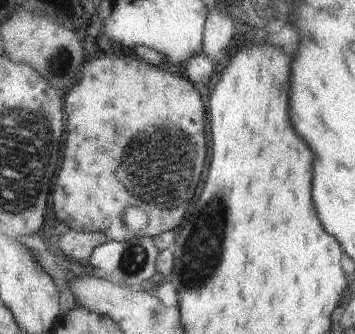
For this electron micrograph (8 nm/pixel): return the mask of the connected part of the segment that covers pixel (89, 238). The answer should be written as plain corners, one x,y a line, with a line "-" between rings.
68,229
60,235
57,248
66,258
87,264
91,252
98,246
108,241
104,233
78,233

